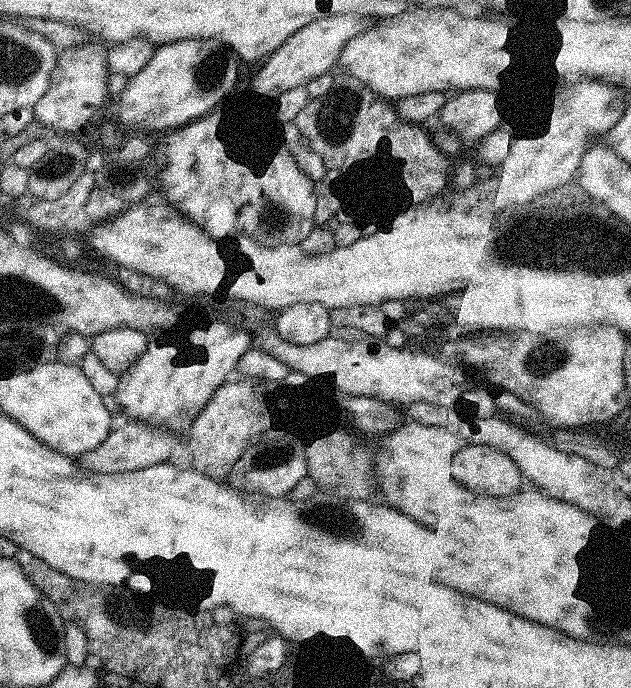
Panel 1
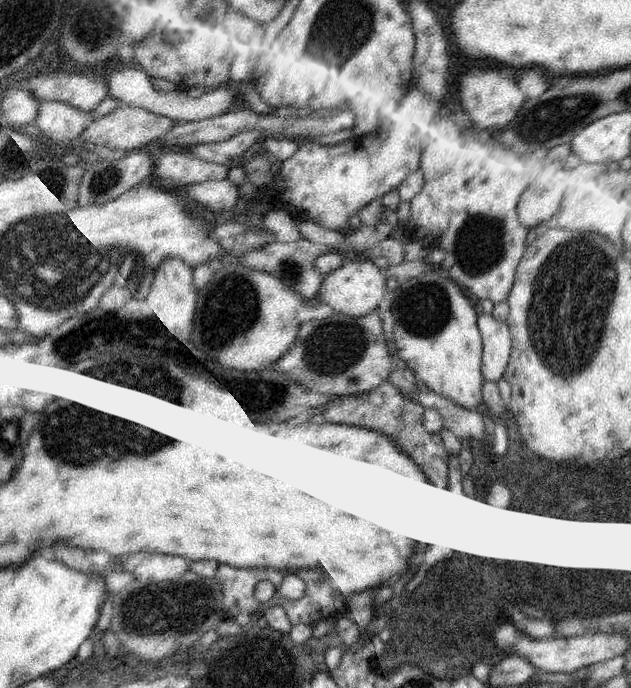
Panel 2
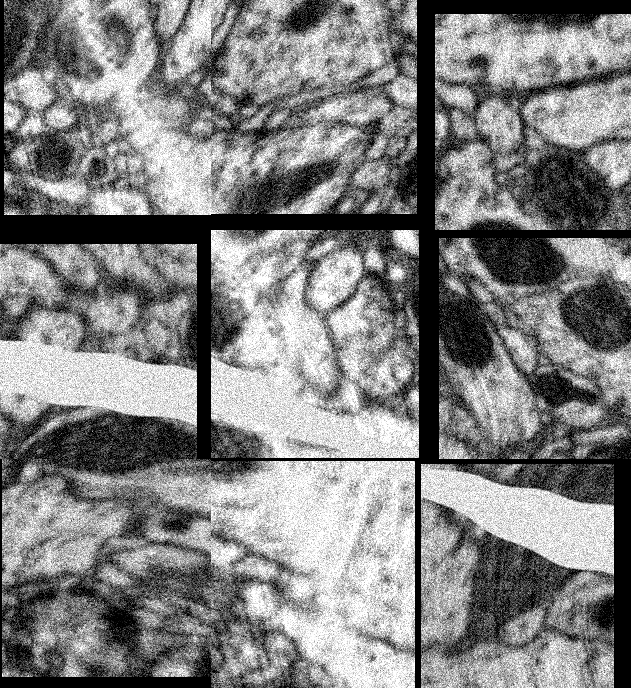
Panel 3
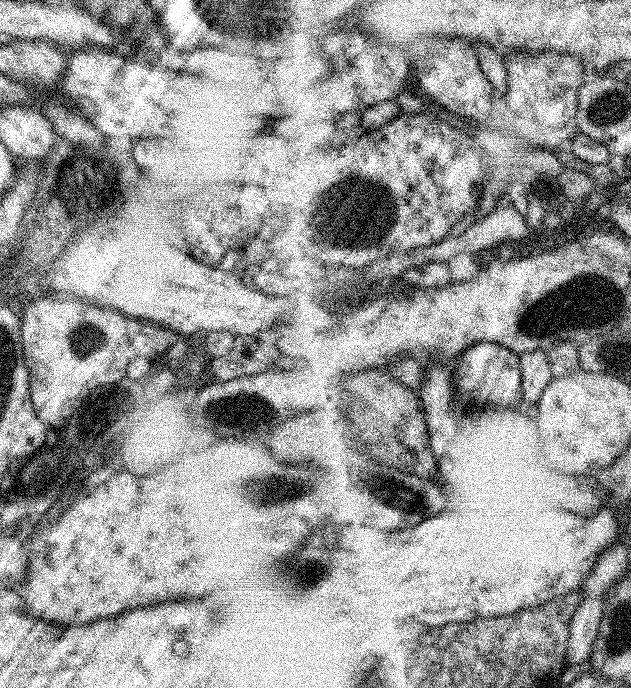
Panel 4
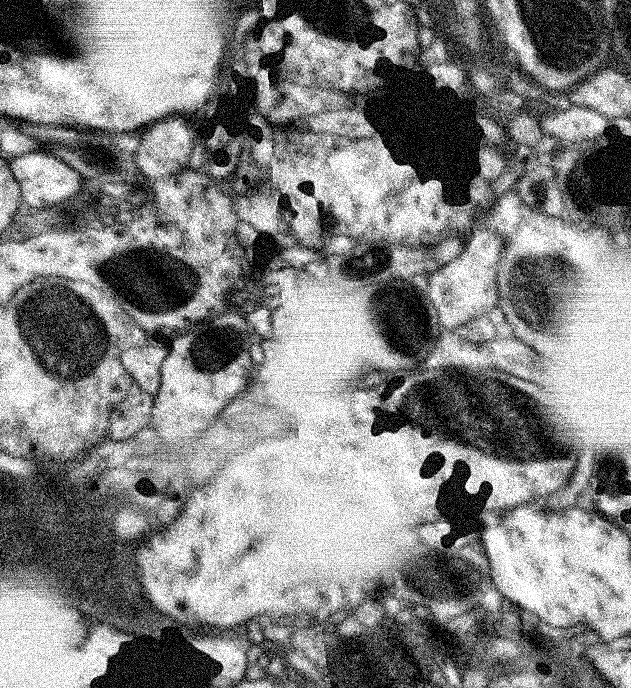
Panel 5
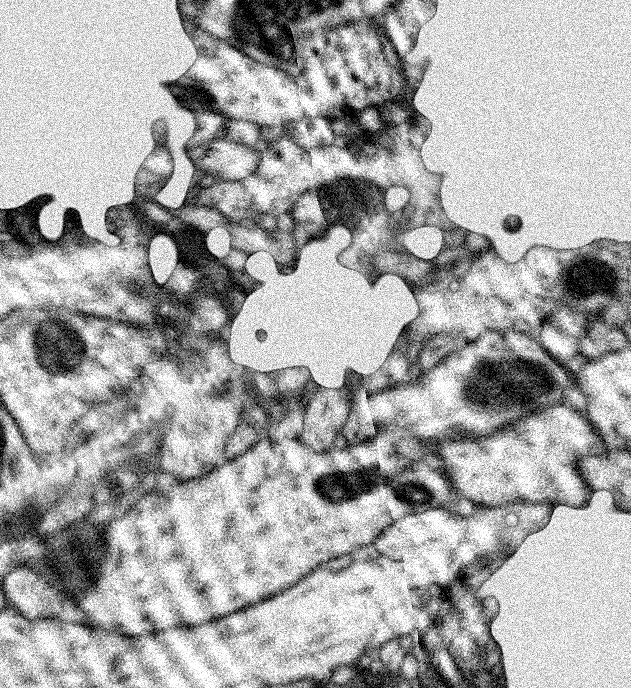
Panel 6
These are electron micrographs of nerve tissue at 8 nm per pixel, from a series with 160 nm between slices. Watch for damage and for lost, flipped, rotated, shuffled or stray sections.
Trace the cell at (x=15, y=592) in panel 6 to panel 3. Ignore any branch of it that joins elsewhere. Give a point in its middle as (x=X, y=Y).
(x=528, y=625)

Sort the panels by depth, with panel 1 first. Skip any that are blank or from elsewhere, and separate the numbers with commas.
1, 4, 6, 3, 5, 2

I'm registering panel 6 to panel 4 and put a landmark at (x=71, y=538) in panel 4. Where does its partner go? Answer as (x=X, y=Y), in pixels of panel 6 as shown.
(x=84, y=555)

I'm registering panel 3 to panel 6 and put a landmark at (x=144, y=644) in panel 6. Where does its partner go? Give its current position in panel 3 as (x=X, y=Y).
(x=452, y=667)

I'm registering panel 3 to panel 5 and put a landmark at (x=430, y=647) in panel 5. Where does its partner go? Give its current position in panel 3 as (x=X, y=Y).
(x=191, y=655)

